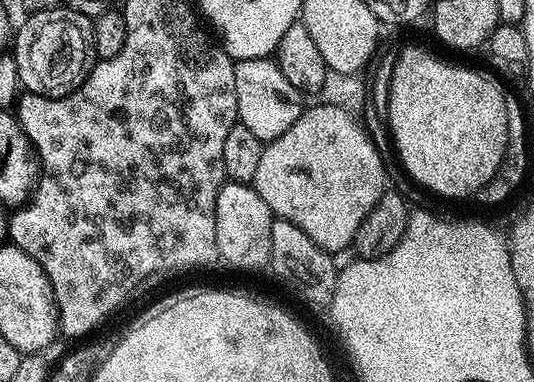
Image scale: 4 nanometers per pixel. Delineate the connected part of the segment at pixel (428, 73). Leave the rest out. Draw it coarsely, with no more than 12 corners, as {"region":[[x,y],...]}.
{"region":[[416,45],[386,112],[404,169],[475,195],[508,146],[506,90]]}

